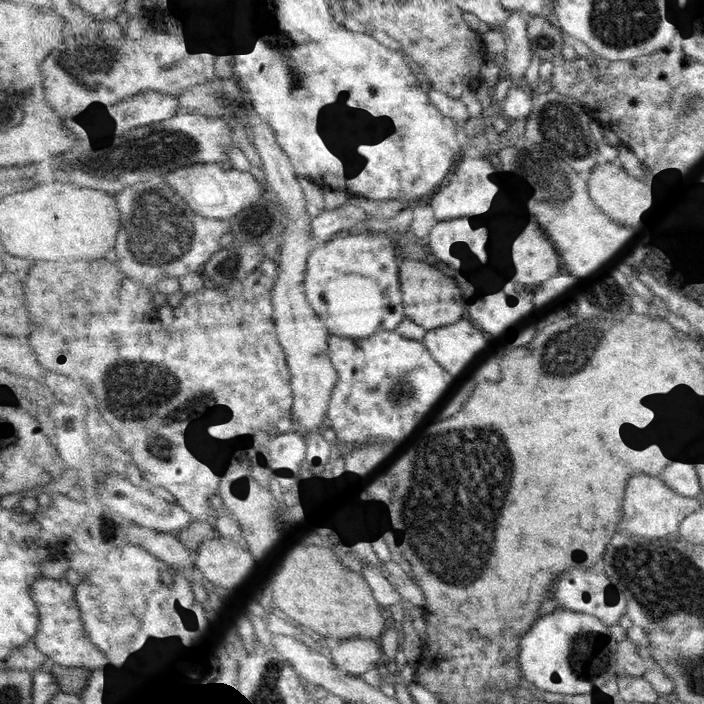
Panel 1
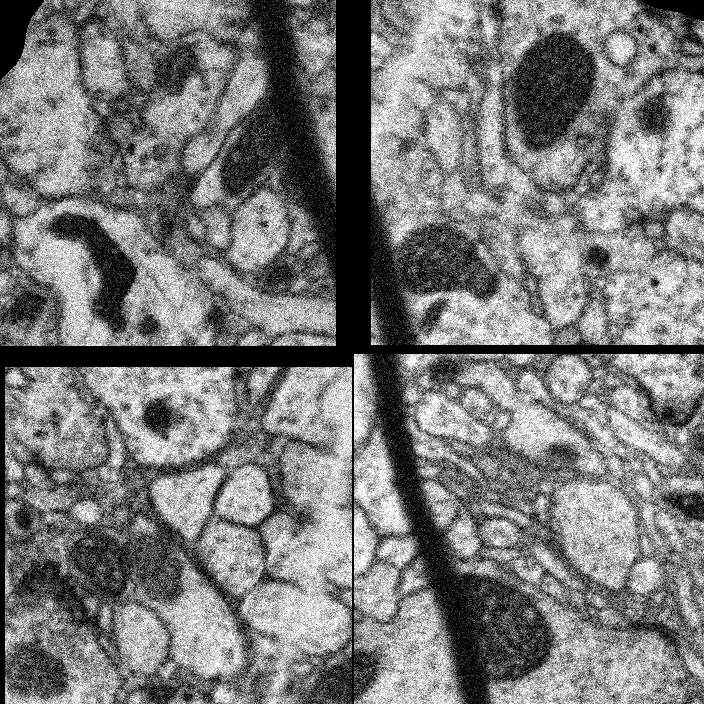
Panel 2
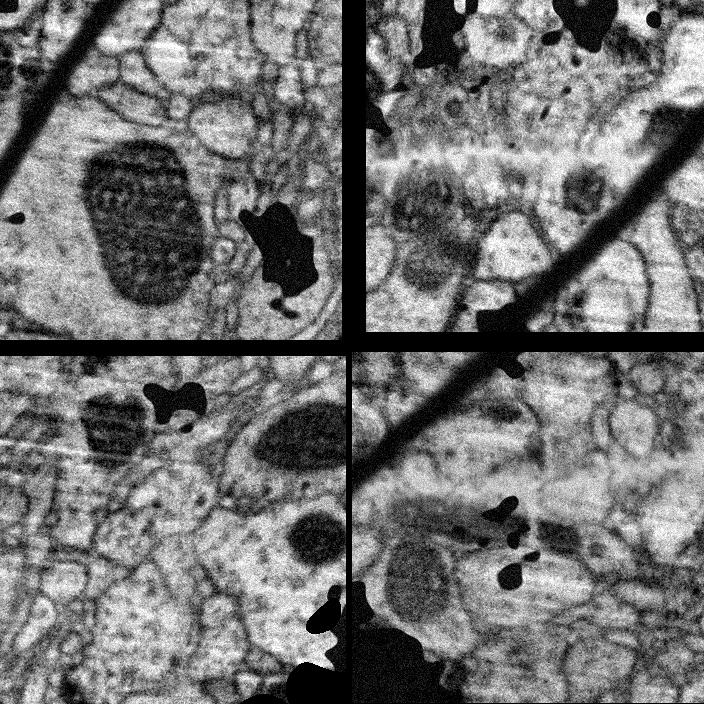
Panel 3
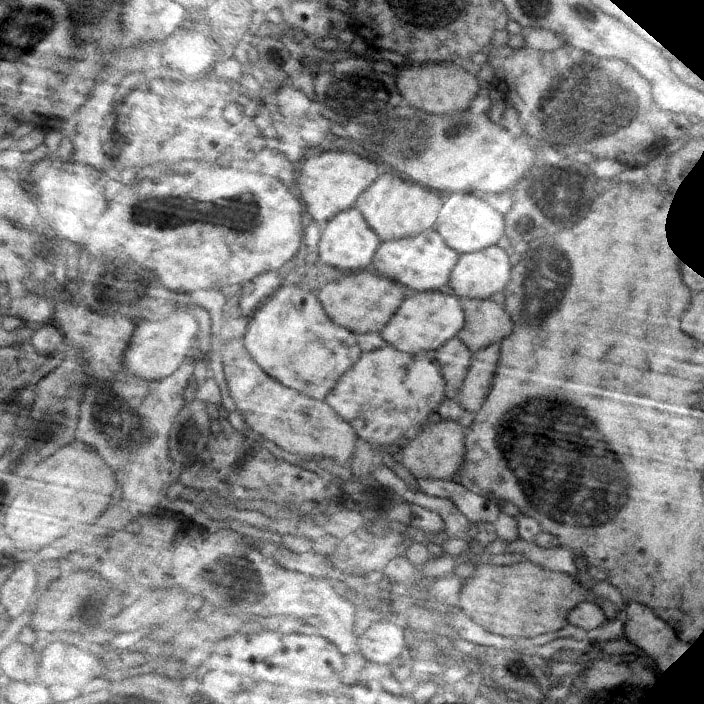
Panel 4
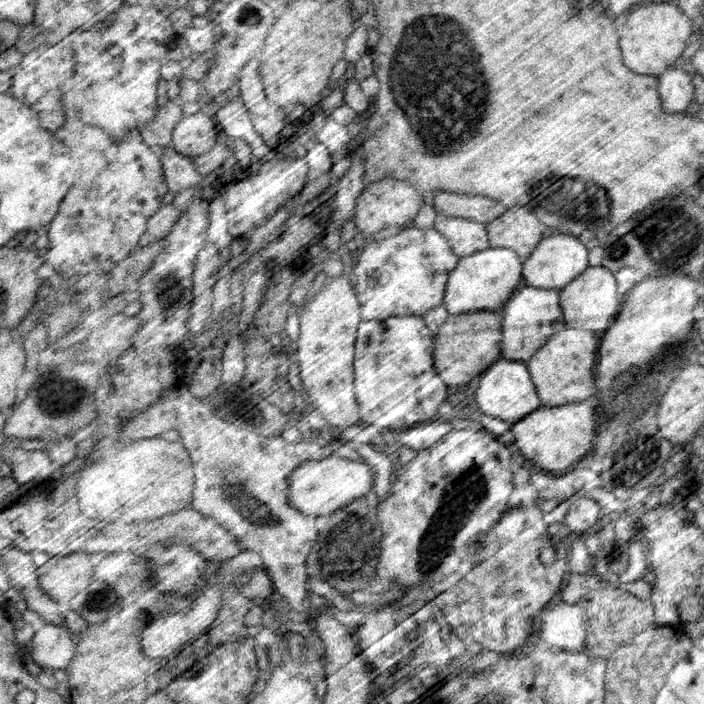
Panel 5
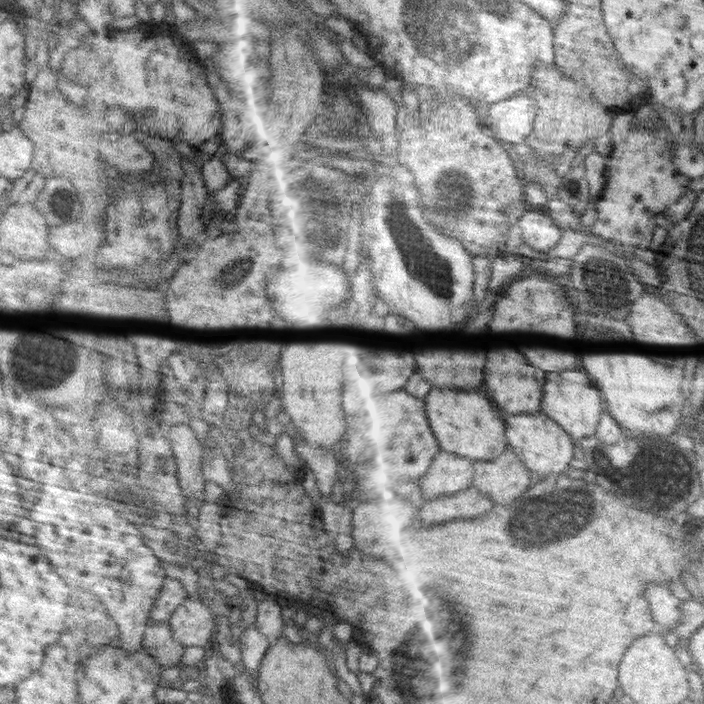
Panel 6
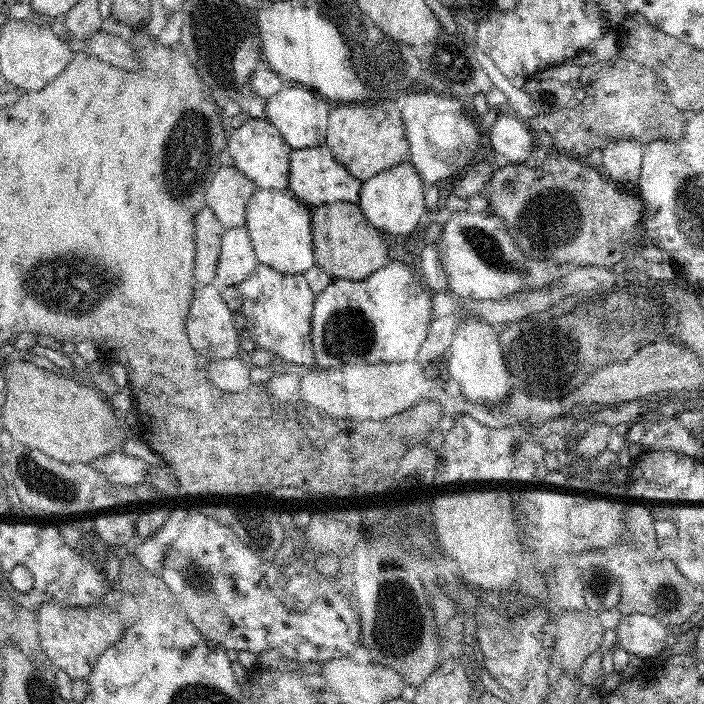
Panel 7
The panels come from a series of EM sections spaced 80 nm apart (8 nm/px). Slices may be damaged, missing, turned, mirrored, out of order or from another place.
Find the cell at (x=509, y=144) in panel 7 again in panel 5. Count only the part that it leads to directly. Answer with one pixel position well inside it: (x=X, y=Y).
(x=581, y=517)

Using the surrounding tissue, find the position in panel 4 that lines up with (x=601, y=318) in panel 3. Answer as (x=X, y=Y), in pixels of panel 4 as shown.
(x=322, y=363)

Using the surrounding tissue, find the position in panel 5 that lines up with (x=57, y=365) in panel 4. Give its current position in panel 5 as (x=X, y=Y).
(x=239, y=560)

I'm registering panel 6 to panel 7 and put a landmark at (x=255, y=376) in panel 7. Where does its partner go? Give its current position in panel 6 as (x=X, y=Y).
(x=337, y=485)

